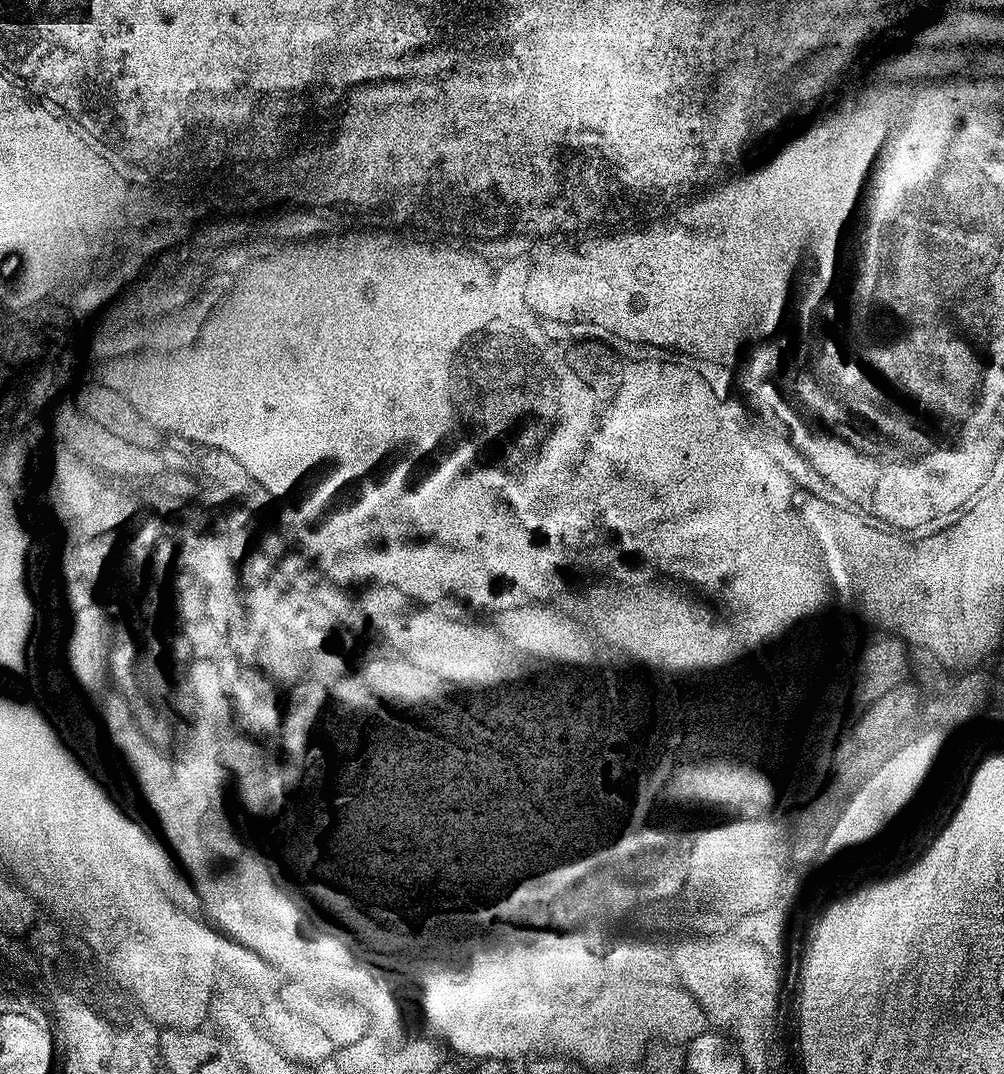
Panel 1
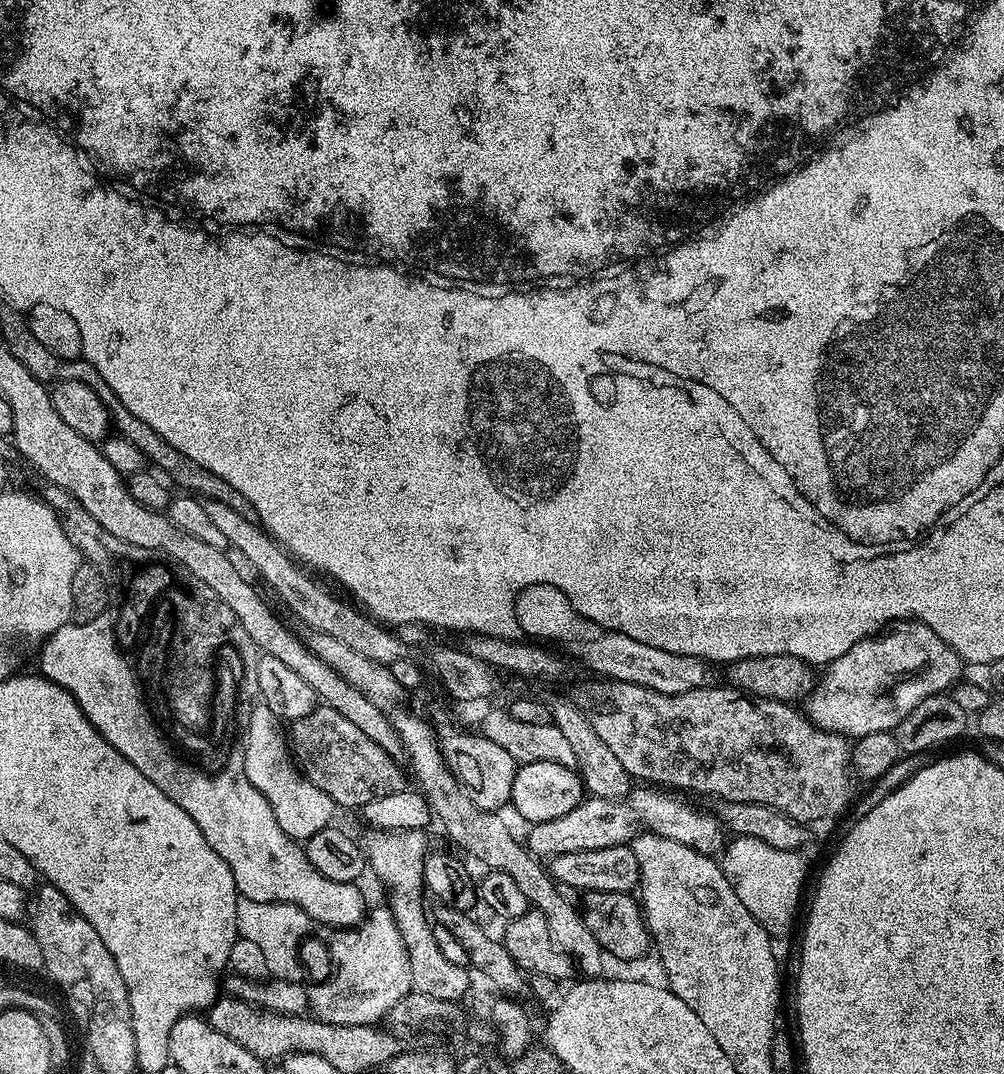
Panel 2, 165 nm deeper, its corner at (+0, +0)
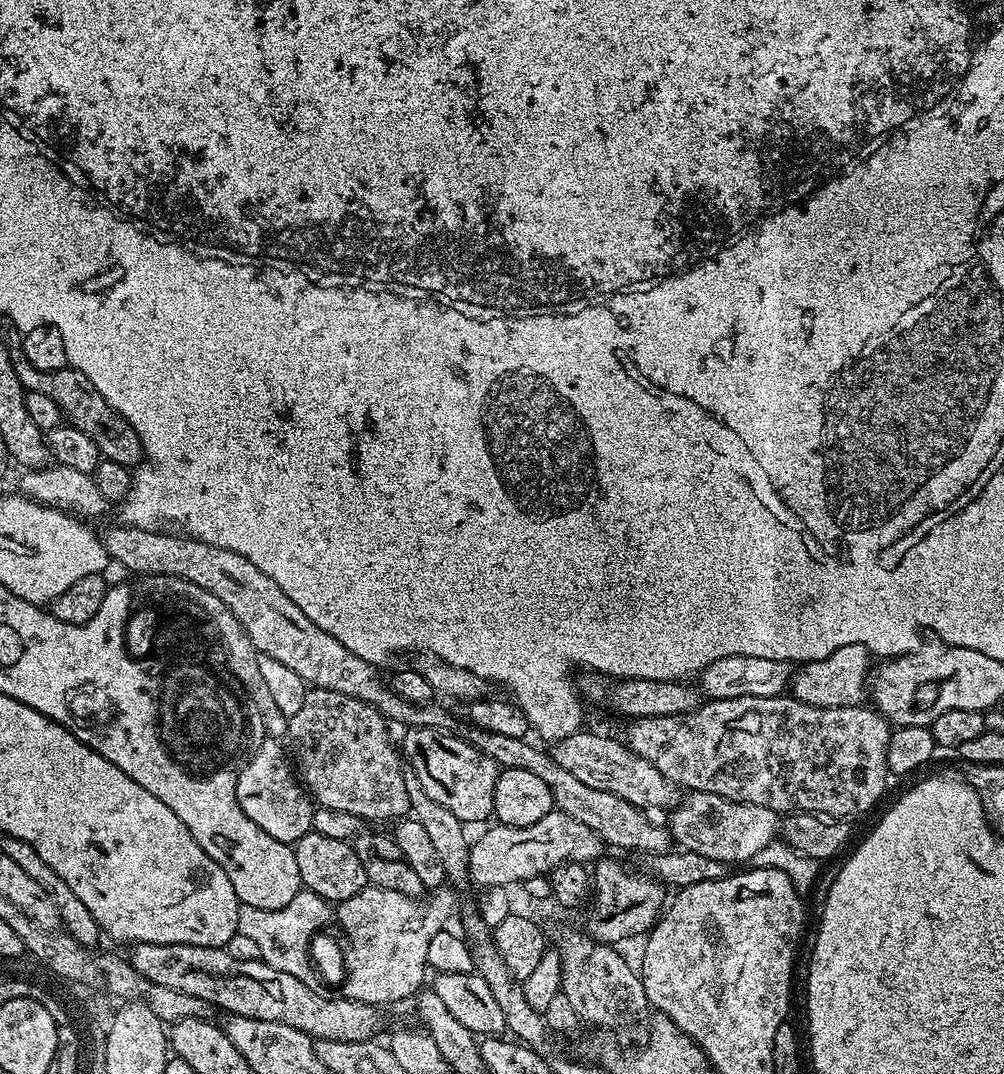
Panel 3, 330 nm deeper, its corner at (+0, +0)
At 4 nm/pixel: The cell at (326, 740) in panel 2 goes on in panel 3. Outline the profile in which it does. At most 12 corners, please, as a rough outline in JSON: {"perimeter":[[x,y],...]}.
{"perimeter":[[309,687],[288,717],[319,807],[409,815],[406,770],[374,705]]}

